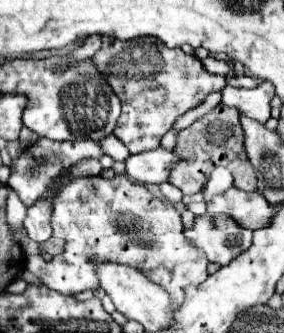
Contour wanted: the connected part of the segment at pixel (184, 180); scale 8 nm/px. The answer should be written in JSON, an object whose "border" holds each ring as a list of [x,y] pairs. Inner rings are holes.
{"border":[[[219,103],[211,113],[207,113],[205,117],[197,119],[191,127],[177,133],[177,145],[173,151],[177,153],[177,157],[181,157],[181,163],[177,163],[171,169],[169,183],[179,187],[183,195],[195,195],[197,191],[201,191],[209,179],[209,173],[217,165],[223,165],[233,173],[235,187],[245,191],[257,191],[253,167],[243,147],[243,129],[239,123],[239,111],[235,107],[227,107]]]}

